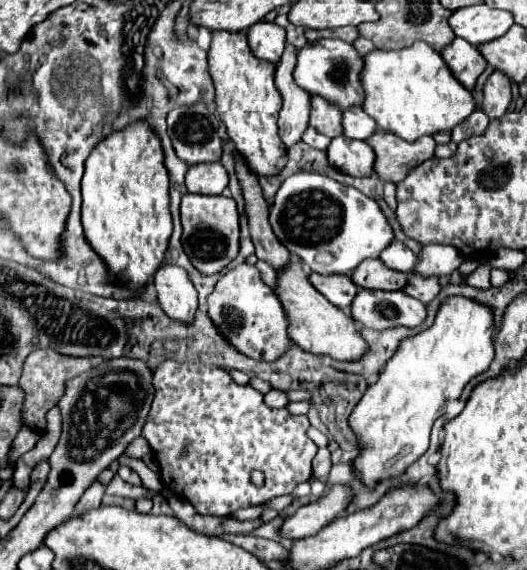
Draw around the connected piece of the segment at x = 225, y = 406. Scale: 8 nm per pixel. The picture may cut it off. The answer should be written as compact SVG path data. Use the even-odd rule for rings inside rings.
M165 361L153 371L153 387L155 399L141 435L149 441L159 461L167 491L191 501L201 515L225 517L241 507L265 503L277 495L289 495L295 485L311 477L311 461L317 455L317 445L307 437L307 429L311 427L307 415L269 409L259 391L251 385L237 385L227 371L215 365ZM255 469L265 473L265 485L261 489L249 481Z

